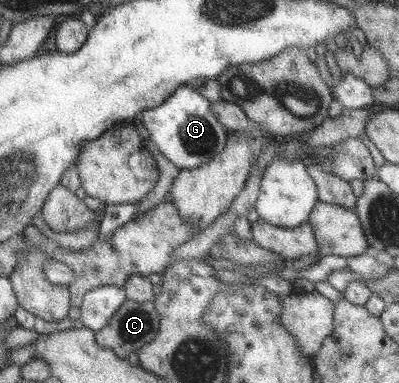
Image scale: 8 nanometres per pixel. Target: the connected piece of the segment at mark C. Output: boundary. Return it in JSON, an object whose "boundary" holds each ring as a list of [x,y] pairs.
{"boundary":[[[126,299],[117,313],[109,320],[109,323],[96,332],[96,342],[102,348],[111,348],[121,358],[127,358],[129,353],[137,352],[141,347],[153,342],[159,331],[160,312],[157,311],[153,299],[143,303]]]}

